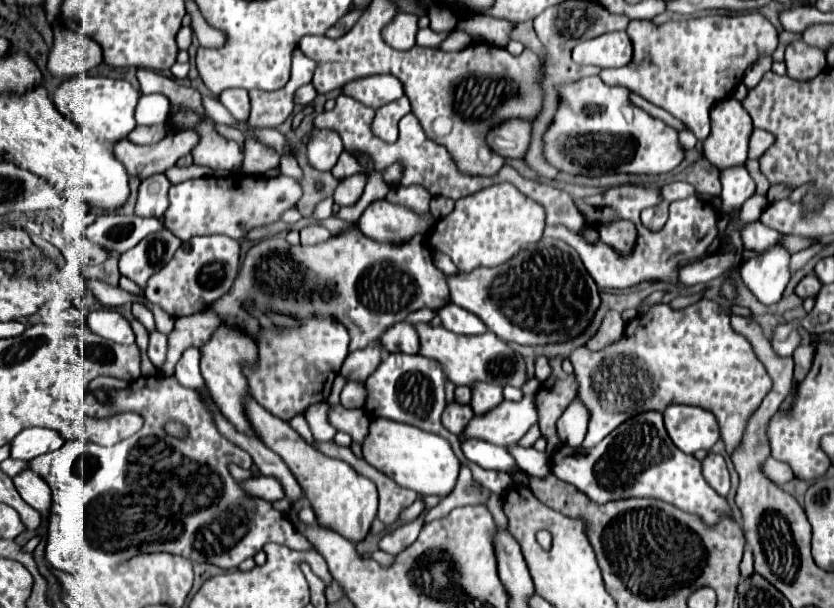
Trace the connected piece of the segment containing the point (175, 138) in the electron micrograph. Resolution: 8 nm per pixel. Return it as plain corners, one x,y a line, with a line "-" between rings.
180,130
152,146
138,146
124,138
114,146
114,154
126,166
128,174
148,178
174,166
176,160
190,154
198,142
200,134
196,130

